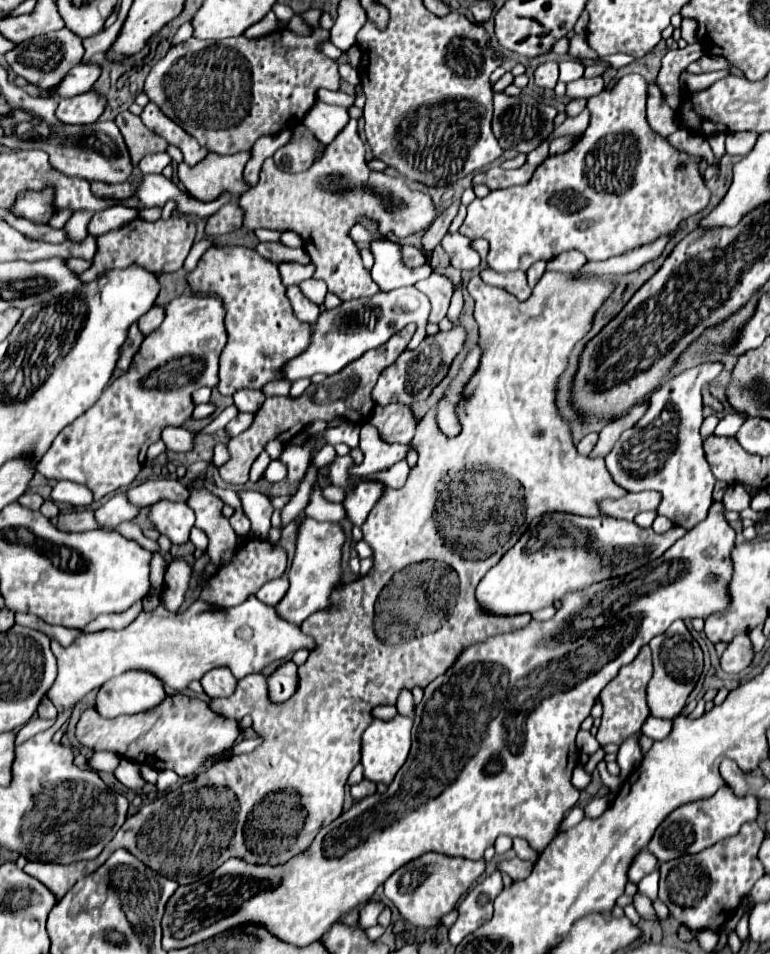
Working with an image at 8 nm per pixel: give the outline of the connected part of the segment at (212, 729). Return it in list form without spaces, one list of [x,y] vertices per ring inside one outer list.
[[[168,695],[156,709],[130,717],[104,719],[94,709],[88,709],[82,713],[76,727],[78,741],[94,751],[114,751],[126,759],[142,759],[158,771],[172,769],[180,777],[196,773],[206,757],[232,747],[238,733],[234,719],[222,719],[212,713],[204,701],[194,705],[182,695]]]

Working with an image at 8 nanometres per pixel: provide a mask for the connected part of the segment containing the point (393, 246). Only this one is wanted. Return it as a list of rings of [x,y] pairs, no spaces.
[[[362,215],[358,217],[358,225],[362,225],[366,231],[372,233],[370,251],[374,255],[374,267],[372,267],[372,279],[378,283],[380,291],[392,291],[404,285],[414,285],[420,279],[426,279],[432,273],[430,265],[422,267],[408,267],[402,259],[402,245],[398,241],[392,241],[390,237],[382,235],[378,229],[378,223],[374,219]]]

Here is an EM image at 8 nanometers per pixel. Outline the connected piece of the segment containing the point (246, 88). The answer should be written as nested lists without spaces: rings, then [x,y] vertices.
[[[310,9],[302,15],[310,25],[314,25],[312,37],[298,37],[286,29],[254,39],[240,35],[234,39],[222,39],[218,43],[190,37],[184,43],[170,47],[166,57],[154,65],[154,69],[146,79],[144,93],[150,97],[152,103],[160,107],[164,115],[168,115],[174,123],[178,123],[184,131],[188,131],[208,151],[220,155],[250,151],[252,145],[262,135],[276,135],[278,131],[286,131],[296,123],[302,123],[304,115],[316,103],[316,91],[320,87],[326,89],[340,87],[338,65],[316,49],[320,41],[328,39],[328,31],[318,27],[320,13],[322,11],[318,9]]]

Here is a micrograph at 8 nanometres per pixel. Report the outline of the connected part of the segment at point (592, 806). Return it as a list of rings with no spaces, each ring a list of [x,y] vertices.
[[[610,793],[602,795],[602,797],[594,797],[588,805],[586,805],[586,817],[598,817],[604,813],[604,809],[610,805]]]

